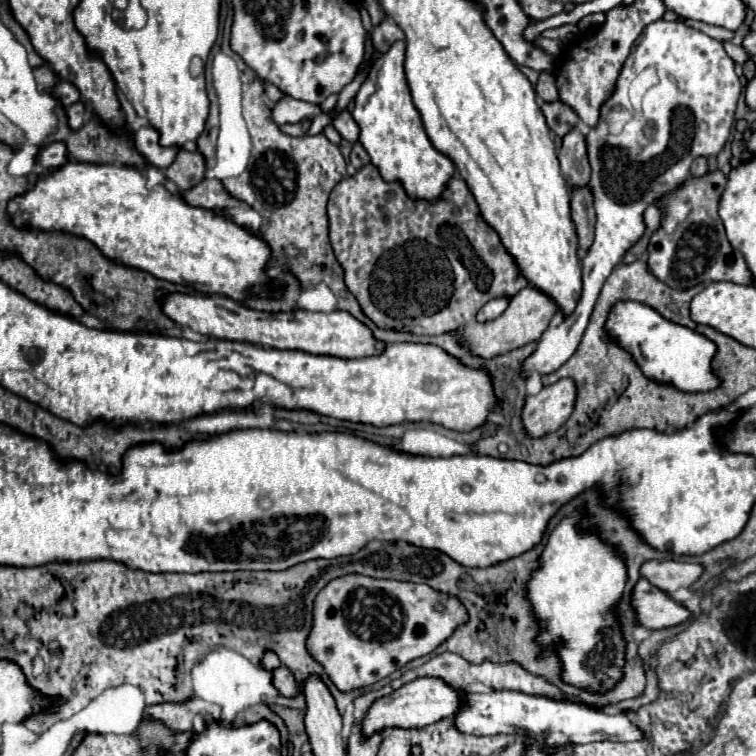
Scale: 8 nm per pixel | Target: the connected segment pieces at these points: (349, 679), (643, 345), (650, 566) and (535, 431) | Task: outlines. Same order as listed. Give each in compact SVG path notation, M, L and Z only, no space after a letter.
M348 573L328 581L328 585L316 595L312 629L306 639L306 649L312 659L322 665L324 673L338 687L338 691L350 693L388 677L418 657L430 655L464 623L468 623L468 611L464 603L454 595L436 591L426 583L376 579L360 573Z
M618 301L606 319L604 333L620 349L632 355L642 373L660 385L672 385L684 393L712 391L720 385L720 377L712 369L712 359L718 351L716 343L708 337L664 319L656 309L640 301Z
M646 561L640 567L640 577L648 579L660 591L676 591L680 587L690 587L702 575L700 565L682 561Z
M560 379L544 387L538 395L528 395L522 409L522 421L530 437L542 437L560 429L574 411L576 383Z

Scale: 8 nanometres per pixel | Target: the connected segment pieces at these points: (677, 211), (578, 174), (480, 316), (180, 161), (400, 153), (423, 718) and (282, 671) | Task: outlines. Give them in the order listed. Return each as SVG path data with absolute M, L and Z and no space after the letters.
M720 169L708 171L702 177L688 177L672 193L658 201L662 213L660 229L656 229L648 243L650 273L676 291L684 291L708 281L732 281L752 285L754 277L744 259L732 259L734 249L726 239L724 225L718 217L718 199L724 191L724 173Z
M574 127L562 137L562 147L558 151L560 169L568 185L584 187L590 181L590 163L586 155L586 135Z
M496 297L496 299L490 299L478 313L476 313L476 321L484 323L484 321L492 321L496 317L500 317L506 307L510 303L510 297Z
M182 149L164 175L168 181L176 185L178 191L186 191L204 179L204 171L206 171L204 155L200 151Z
M402 41L392 43L388 53L376 53L376 63L356 95L356 107L352 111L354 121L360 125L360 143L368 151L372 165L380 171L384 181L400 181L410 199L438 201L448 181L456 175L454 163L434 149L430 143L420 113L416 111L410 89L404 75L404 51Z
M422 677L416 681L410 681L406 685L402 685L398 691L390 693L388 697L382 697L380 701L376 701L368 715L364 717L364 735L370 737L376 731L382 731L386 727L404 727L404 729L416 729L416 727L426 727L430 723L436 723L444 717L452 717L456 715L462 705L464 705L466 693L452 687L450 683L446 683L440 677Z
M280 665L280 667L272 669L272 683L282 695L286 695L286 697L296 695L296 681L294 681L294 675L288 667Z

